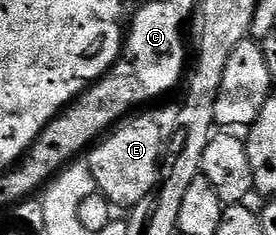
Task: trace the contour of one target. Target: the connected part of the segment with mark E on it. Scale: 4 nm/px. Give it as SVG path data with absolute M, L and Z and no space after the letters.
M130 117L124 124L118 125L112 133L102 137L87 154L87 165L91 176L95 176L97 193L104 196L110 204L117 208L120 206L132 208L139 204L139 200L148 196L156 188L159 181L159 171L163 166L163 138L161 142L160 124L153 118L137 117Z

